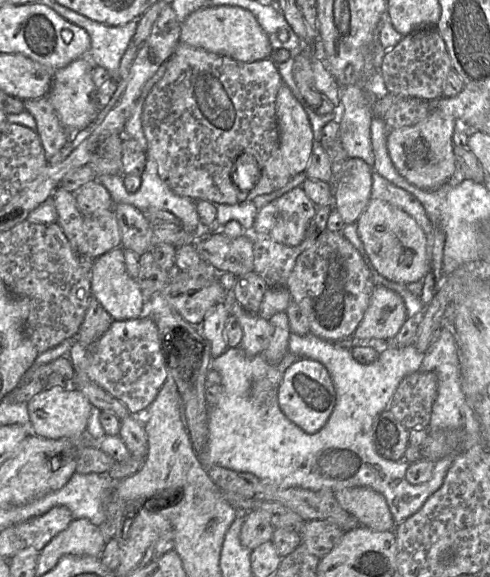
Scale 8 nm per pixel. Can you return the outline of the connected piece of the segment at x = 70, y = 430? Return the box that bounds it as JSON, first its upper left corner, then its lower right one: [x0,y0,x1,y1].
[27,386,92,439]

